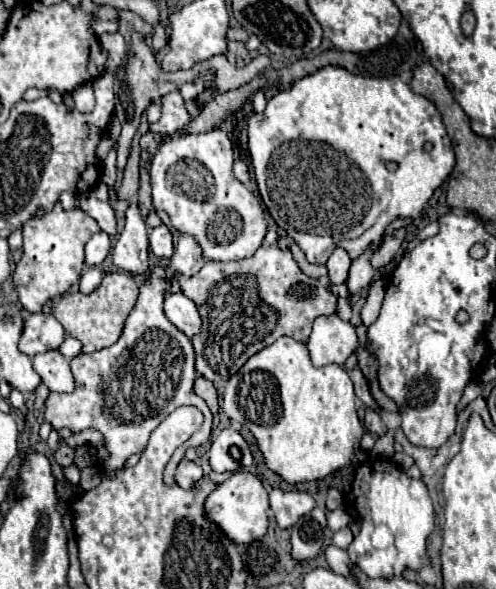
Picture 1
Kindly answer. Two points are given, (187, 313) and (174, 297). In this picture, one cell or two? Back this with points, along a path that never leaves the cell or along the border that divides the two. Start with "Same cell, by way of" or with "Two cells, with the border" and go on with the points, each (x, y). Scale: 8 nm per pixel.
Same cell, by way of (182, 305)

